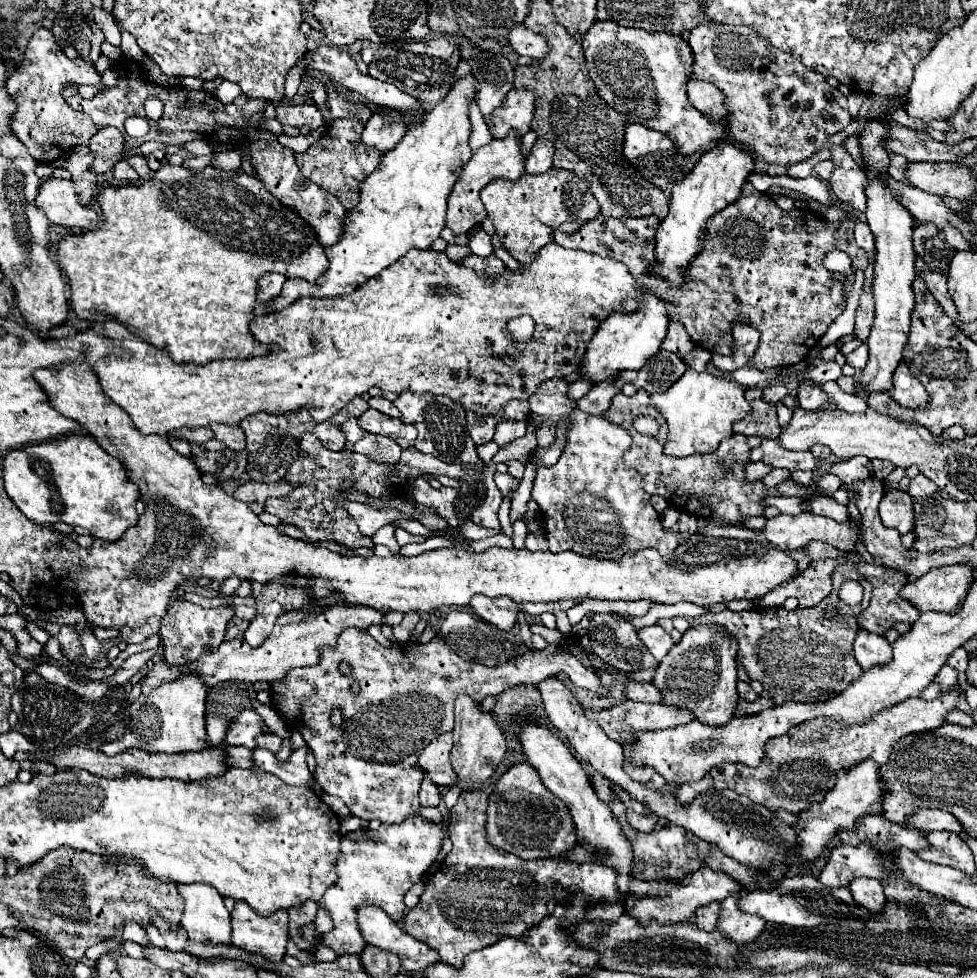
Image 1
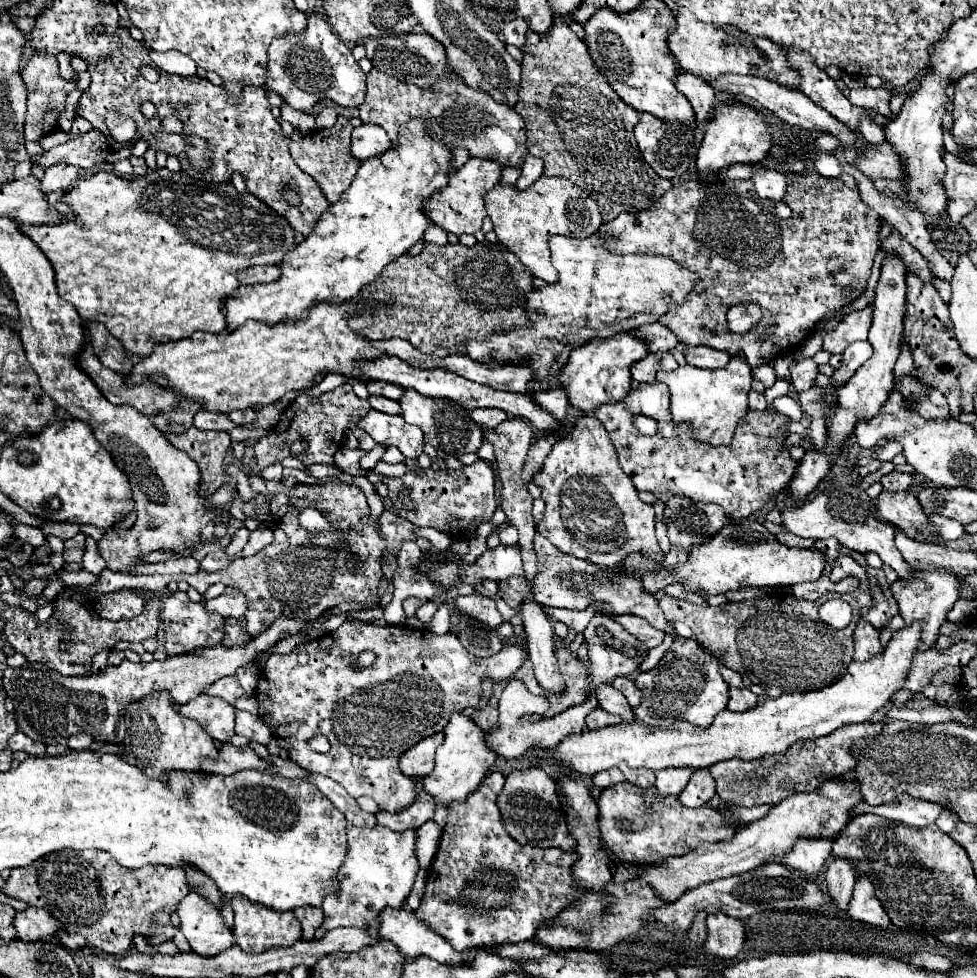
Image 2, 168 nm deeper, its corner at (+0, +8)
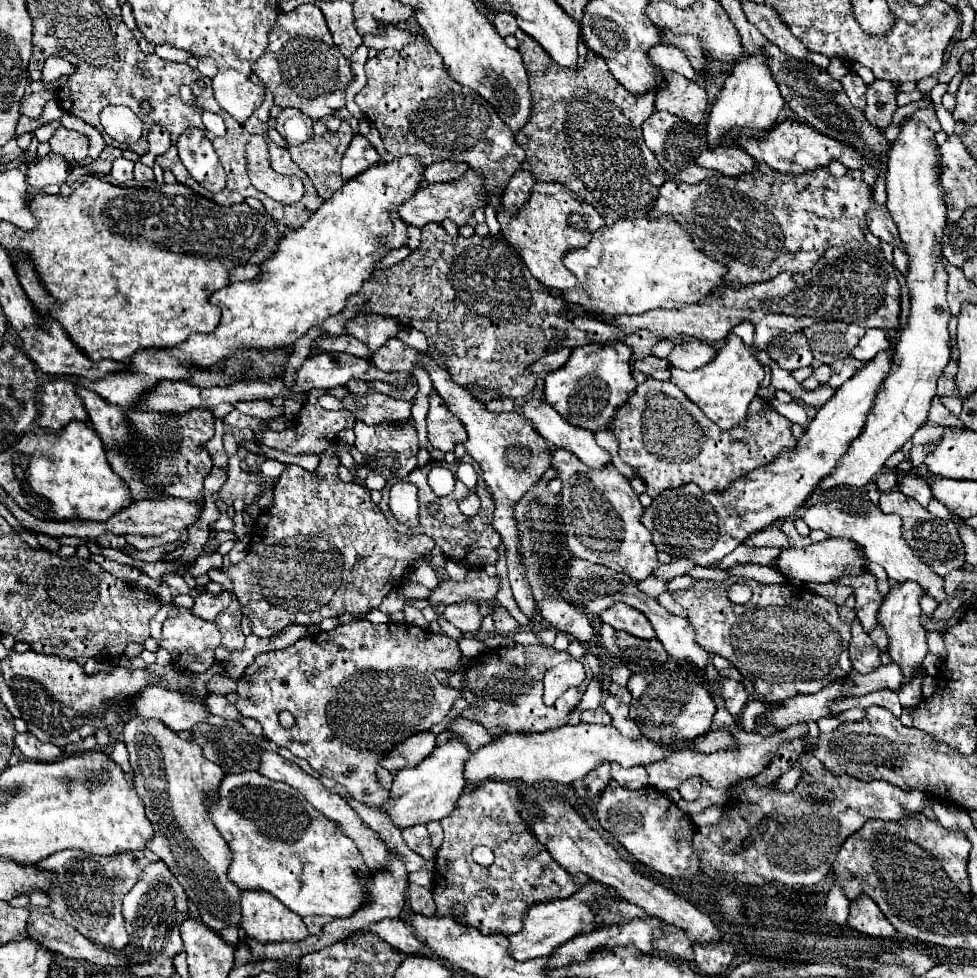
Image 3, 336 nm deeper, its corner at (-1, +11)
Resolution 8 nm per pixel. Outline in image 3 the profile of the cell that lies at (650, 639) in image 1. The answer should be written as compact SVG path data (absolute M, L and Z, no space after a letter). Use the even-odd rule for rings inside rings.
M621 602L603 610L603 614L599 614L599 620L611 624L615 630L623 630L643 640L655 638L655 630L651 630L651 624L647 622L647 618L643 618L639 610L631 610L631 606L623 606Z

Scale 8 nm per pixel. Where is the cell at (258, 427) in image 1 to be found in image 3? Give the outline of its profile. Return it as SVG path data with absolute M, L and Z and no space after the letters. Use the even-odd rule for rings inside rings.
M309 390L307 392L307 404L303 406L299 418L297 418L297 426L295 428L287 428L283 432L273 432L273 430L267 430L263 432L263 438L261 438L261 444L263 446L269 446L269 448L277 448L277 450L283 450L283 452L291 452L291 454L321 454L331 442L337 440L337 434L345 428L353 428L355 424L355 418L349 410L325 410L319 406L319 398L327 394L325 390Z

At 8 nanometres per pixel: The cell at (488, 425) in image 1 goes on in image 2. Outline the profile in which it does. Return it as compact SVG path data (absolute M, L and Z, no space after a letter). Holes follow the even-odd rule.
M474 409L470 411L470 417L478 427L484 429L496 429L502 421L508 419L508 415L502 409Z

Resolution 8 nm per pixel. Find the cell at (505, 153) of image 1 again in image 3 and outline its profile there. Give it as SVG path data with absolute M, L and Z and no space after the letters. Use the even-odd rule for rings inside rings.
M467 170L467 174L455 182L421 186L403 206L399 206L399 218L403 218L407 226L415 228L423 228L431 222L439 224L443 218L451 218L457 226L461 226L467 224L467 218L471 218L473 210L479 206L487 206L487 190L481 186L479 174L475 170Z

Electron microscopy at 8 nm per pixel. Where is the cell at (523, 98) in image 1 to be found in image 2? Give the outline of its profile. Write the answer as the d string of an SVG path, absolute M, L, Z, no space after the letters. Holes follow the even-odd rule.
M376 69L366 75L366 83L366 101L358 107L360 119L364 123L378 123L384 127L394 145L398 127L414 117L422 117L430 121L428 131L446 145L462 145L470 151L470 155L488 157L506 167L520 167L524 163L524 153L528 153L528 149L522 117L514 111L514 107L496 103L488 93L470 89L462 81L452 81L448 75L442 75L440 81L430 89L418 89L416 85L400 83L398 79L388 77Z

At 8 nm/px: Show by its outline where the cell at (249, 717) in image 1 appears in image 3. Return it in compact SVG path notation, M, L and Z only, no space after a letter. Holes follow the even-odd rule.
M147 686L139 698L135 698L135 710L129 718L161 720L173 732L191 730L195 724L209 716L205 702L195 700L191 694L171 692L159 686Z

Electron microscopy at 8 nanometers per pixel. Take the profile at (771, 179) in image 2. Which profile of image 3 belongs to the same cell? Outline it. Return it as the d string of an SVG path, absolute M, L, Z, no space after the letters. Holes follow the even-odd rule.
M705 148L697 160L699 166L717 170L723 176L741 176L753 172L755 160L739 148Z

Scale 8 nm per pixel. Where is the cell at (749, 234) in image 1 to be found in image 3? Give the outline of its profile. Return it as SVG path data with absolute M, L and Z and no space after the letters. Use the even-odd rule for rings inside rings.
M757 162L751 174L717 176L699 184L667 180L659 190L655 210L649 218L659 218L663 214L673 216L707 256L729 268L723 286L741 288L753 282L767 282L767 278L775 278L781 270L807 272L827 248L849 240L865 240L865 212L871 208L871 196L873 192L863 182L859 170L847 170L841 178L835 178L827 166L807 170L807 174L779 174L763 166L763 162Z

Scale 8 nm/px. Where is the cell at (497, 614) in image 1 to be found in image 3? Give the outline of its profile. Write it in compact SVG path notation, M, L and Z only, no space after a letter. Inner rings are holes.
M467 600L459 604L449 604L443 612L443 618L465 634L465 632L477 632L483 616L479 614L479 606Z

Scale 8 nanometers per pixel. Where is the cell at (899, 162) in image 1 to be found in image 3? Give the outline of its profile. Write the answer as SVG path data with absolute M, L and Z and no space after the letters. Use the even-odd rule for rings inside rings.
M847 72L839 82L841 82L845 94L849 96L849 100L853 102L853 106L863 112L865 110L865 88L867 88L865 82L855 72Z

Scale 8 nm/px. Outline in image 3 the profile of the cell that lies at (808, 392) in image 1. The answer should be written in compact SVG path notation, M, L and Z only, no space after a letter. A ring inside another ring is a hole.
M803 332L781 334L781 338L775 338L775 342L771 342L771 346L765 348L765 352L779 368L789 372L803 366L811 366L813 360L811 348Z

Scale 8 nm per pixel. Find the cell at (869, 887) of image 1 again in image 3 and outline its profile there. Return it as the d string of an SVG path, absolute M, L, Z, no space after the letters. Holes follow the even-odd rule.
M859 896L851 904L849 926L871 938L893 938L895 936L895 928L891 926L891 922L883 916L879 906L869 896Z

